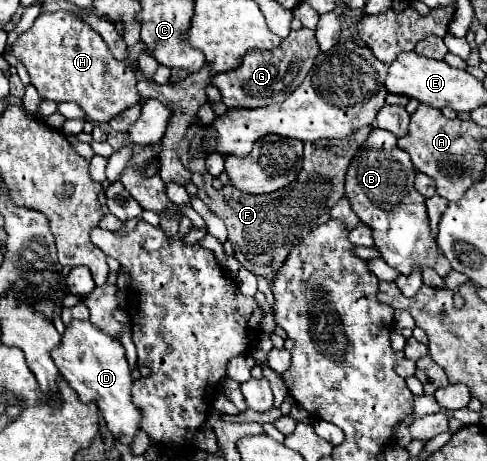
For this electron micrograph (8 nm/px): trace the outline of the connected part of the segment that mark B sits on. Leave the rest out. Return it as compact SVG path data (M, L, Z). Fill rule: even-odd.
M384 129L370 133L346 173L346 197L354 213L374 231L374 245L382 259L402 275L410 275L414 265L434 269L438 261L436 235L430 229L424 197L414 189L414 175L416 169L408 153L396 145L396 135Z

